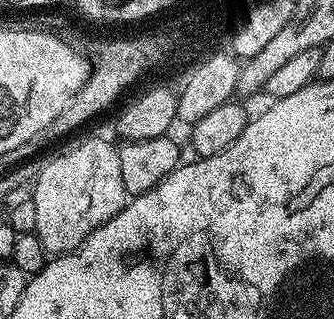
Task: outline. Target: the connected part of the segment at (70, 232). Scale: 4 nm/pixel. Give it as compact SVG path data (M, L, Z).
M87 138L76 144L72 150L59 154L47 167L38 171L30 191L29 200L37 211L35 235L47 250L48 255L58 256L76 250L101 224L113 220L129 201L124 182L121 181L121 160L118 149L110 146L103 138Z

